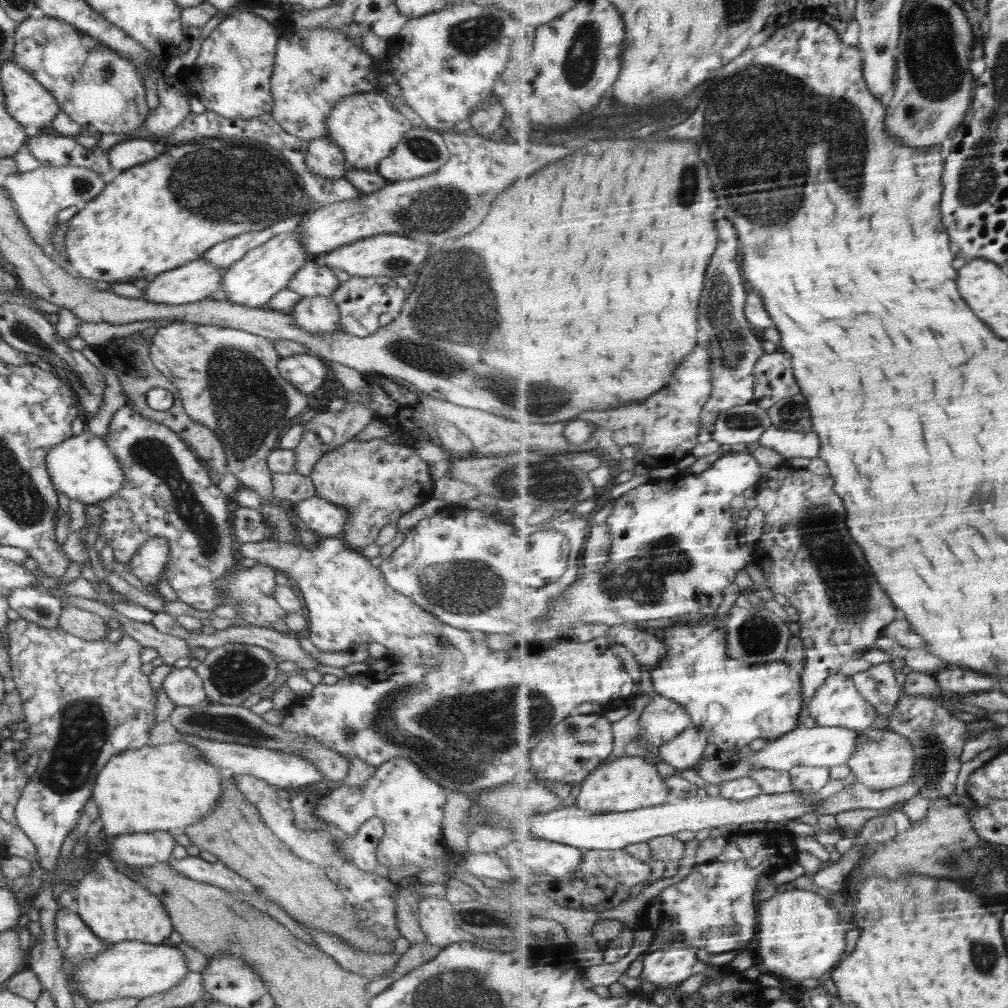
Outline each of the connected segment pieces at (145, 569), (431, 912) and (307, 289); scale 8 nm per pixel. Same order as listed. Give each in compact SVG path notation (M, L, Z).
M148 538L130 559L130 572L150 590L158 590L158 578L170 558L170 544L166 538Z
M424 898L419 903L418 921L427 942L443 949L453 943L476 940L473 934L456 925L453 905L445 898Z
M313 257L304 262L304 266L288 282L287 288L298 293L301 297L324 296L330 300L338 286L340 286L340 282L332 269L324 265L319 258Z

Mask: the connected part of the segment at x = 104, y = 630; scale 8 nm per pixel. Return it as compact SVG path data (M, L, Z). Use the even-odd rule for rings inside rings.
M76 606L62 607L62 614L60 613L58 624L66 632L87 641L103 639L110 631L106 620L100 615L92 614L92 612L86 610L80 610Z

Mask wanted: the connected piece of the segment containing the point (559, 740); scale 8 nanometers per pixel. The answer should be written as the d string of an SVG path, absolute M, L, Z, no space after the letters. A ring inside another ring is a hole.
M606 714L572 715L560 722L552 734L532 751L532 777L544 782L564 780L579 788L594 770L616 755L613 722Z

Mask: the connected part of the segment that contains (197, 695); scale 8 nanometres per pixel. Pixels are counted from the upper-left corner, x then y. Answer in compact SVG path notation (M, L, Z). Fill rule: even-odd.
M173 666L163 681L162 688L176 706L196 706L207 700L203 681L189 666L184 668Z

